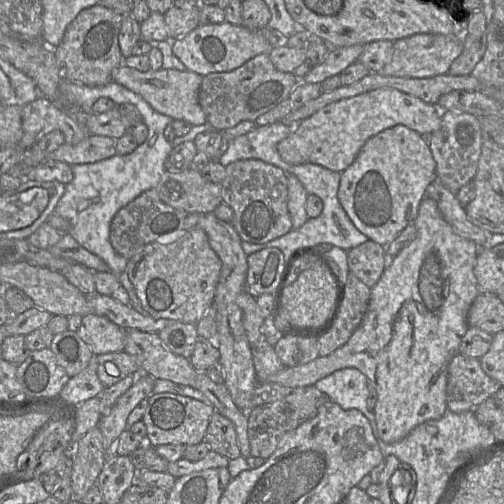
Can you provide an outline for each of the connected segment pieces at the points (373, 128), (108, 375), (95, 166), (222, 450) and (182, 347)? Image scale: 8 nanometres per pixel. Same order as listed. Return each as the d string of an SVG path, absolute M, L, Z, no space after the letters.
M377 88L354 97L342 99L321 108L309 118L294 126L295 131L280 141L277 150L280 157L290 165L316 164L334 172L343 172L355 160L368 139L396 125L404 125L424 137L430 136L441 127L441 111L432 104L393 88Z
M125 351L96 355L97 376L104 386L110 387L129 375L138 375L140 371L136 358Z
M62 79L59 92L70 107L76 107L85 114L92 113L92 106L99 98L109 98L116 105L133 104L139 110L142 122L148 128L146 140L130 154L116 154L95 163L70 165L73 179L66 185L65 192L53 212L69 222L69 234L77 243L100 257L108 265L110 271L118 276L124 272L128 259L119 255L111 245L109 239L111 221L121 208L143 192L152 188L156 189L166 171L165 160L172 150L171 143L164 137L164 130L173 119L158 113L140 95L113 81L103 86L87 86Z
M216 410L210 419L203 442L212 451L227 457L229 460L241 456L233 423Z
M172 322L157 333L172 353L189 359L199 339L196 324Z

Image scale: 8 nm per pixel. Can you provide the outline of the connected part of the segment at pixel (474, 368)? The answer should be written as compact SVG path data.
M457 353L448 365L447 409L454 413L474 411L500 387L482 370L479 359Z

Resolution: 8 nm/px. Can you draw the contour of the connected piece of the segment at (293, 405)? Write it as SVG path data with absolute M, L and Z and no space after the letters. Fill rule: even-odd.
M310 385L295 388L290 394L280 400L262 404L247 411L251 456L261 457L265 460L269 458L287 433L313 418L318 412L318 408L328 400L330 399L325 393L322 393L314 385Z

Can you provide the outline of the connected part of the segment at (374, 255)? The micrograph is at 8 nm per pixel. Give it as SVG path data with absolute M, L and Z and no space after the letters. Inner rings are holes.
M367 240L347 251L347 263L349 271L366 286L372 288L382 275L388 257L383 246Z

